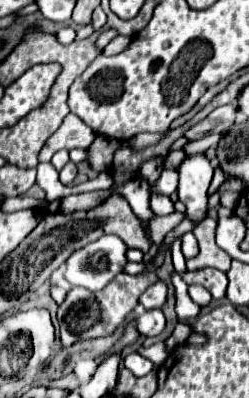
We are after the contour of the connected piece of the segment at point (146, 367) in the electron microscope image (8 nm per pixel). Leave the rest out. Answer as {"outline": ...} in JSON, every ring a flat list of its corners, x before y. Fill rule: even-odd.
{"outline":[[131,353,131,355,127,355,127,359,125,359,125,367,127,367,129,371,133,371,133,375,137,375,137,377,147,375,147,373,153,373,153,371,159,369,157,365,153,365,153,361,149,361,147,357,143,357,143,355,139,355,139,353]]}

